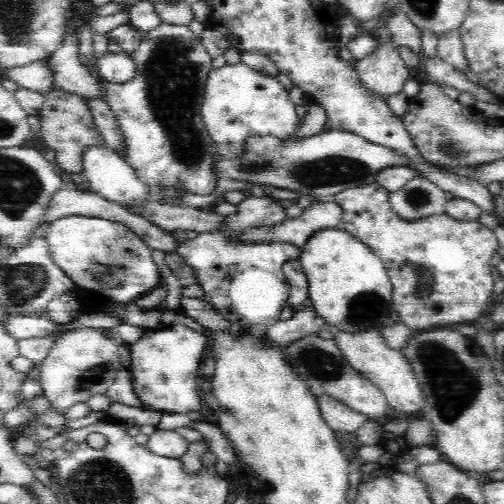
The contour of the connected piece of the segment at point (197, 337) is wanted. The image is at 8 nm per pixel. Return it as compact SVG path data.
M175 324L168 326L168 330L156 330L156 332L146 331L142 340L138 340L130 346L130 356L132 359L131 378L134 378L134 393L136 396L148 404L151 411L161 411L168 413L188 413L198 411L201 408L199 386L196 384L198 378L198 366L202 364L202 356L208 348L208 341L204 333L184 325Z

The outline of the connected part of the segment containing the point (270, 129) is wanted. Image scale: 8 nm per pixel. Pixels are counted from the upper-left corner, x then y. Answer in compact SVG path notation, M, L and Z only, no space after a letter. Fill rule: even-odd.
M242 62L226 64L220 68L212 69L207 78L204 89L204 102L201 108L202 121L208 129L212 142L216 145L219 156L234 157L244 149L244 140L253 133L260 136L289 137L300 128L300 119L296 113L294 103L288 97L286 89L276 77L258 72Z

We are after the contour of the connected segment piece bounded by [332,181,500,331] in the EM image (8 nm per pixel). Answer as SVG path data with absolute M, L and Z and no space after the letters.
M375 181L374 184L346 188L332 200L343 210L337 227L346 229L352 236L362 240L383 260L391 280L392 305L399 313L401 321L415 331L418 328L426 330L430 326L432 329L440 326L451 328L452 324L465 324L492 310L496 304L492 301L494 276L490 271L490 258L500 248L493 229L482 226L477 220L456 220L445 212L416 220L402 219L390 206L390 194Z

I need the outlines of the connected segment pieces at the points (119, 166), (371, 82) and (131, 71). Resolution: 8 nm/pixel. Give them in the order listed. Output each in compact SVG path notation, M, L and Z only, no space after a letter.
M98 146L88 147L83 152L82 178L88 182L88 190L100 194L104 199L126 205L142 205L148 202L149 186L139 179L134 169L110 147Z
M380 44L373 54L358 60L356 72L366 88L384 97L403 92L402 86L408 80L408 68L390 44Z
M108 52L102 57L96 58L96 68L102 81L112 84L124 84L136 76L135 61L125 53Z

